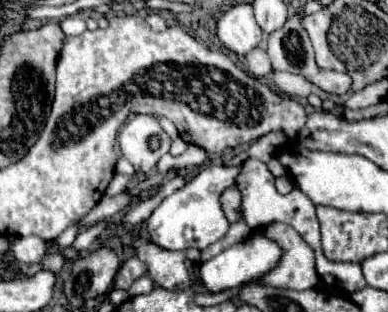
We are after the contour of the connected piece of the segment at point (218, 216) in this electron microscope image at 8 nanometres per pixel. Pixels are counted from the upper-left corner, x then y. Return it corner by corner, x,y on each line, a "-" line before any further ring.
211,165
199,171
185,187
177,189
173,195
163,199
163,203
151,213
147,219
147,233
149,239
169,251
183,251
189,247
205,249
211,243
219,241
227,229
229,221
221,209
221,195
225,189
237,185
237,177
241,173
241,165

